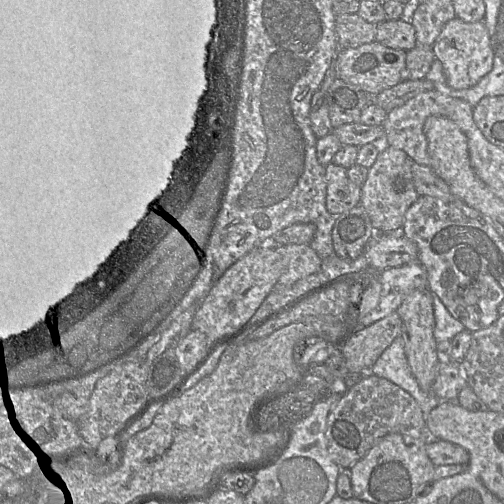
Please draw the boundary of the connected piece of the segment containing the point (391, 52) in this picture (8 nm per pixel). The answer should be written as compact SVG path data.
M377 41L356 48L338 49L335 60L337 78L374 97L405 80L406 55L405 50L389 48Z

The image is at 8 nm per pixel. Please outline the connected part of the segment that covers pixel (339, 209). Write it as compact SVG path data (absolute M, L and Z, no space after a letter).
M332 162L325 167L327 210L338 216L359 205L362 190L349 179L347 169Z

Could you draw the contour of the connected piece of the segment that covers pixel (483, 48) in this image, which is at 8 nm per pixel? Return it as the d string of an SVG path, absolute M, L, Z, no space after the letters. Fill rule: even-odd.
M458 17L451 19L444 25L432 49L436 58L442 63L447 84L456 90L475 86L494 65L494 53L484 21L470 23Z

